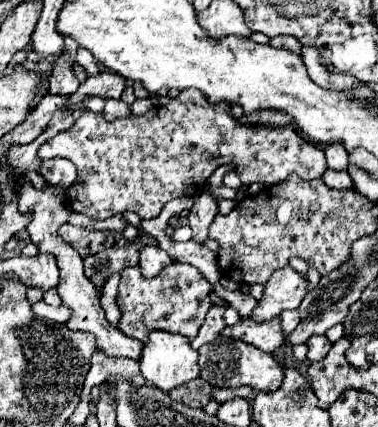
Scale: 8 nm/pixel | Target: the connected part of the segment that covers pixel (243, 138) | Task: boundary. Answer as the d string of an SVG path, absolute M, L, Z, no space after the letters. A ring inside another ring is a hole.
M193 88L183 90L165 106L157 106L157 110L153 108L143 116L127 116L107 122L103 118L103 112L85 110L69 130L59 132L53 140L47 140L39 148L39 158L67 158L77 166L77 180L75 186L67 190L67 198L75 212L81 212L95 220L105 220L125 210L135 212L139 218L155 218L169 200L179 196L195 196L197 192L201 192L207 184L207 178L225 164L233 164L237 168L245 186L253 182L259 182L263 186L279 184L289 174L297 174L303 180L313 180L327 170L325 152L301 138L301 134L293 126L243 126L233 118L229 104L209 104L205 96Z

